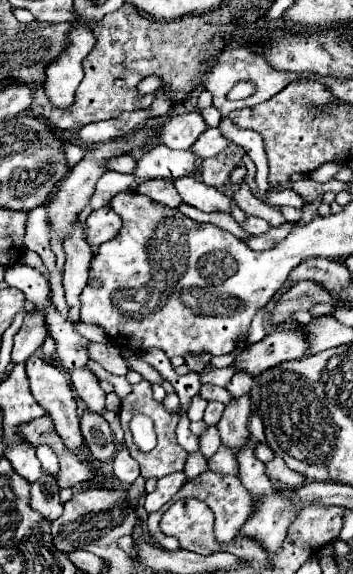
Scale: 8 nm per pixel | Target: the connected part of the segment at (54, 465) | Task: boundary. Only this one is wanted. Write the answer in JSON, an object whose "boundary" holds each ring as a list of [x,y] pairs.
{"boundary":[[[40,444],[38,450],[36,450],[36,454],[38,454],[38,460],[40,460],[40,464],[42,464],[42,470],[46,470],[46,472],[50,472],[50,474],[56,474],[56,472],[58,472],[58,458],[56,458],[56,454],[52,452],[50,446]]]}

